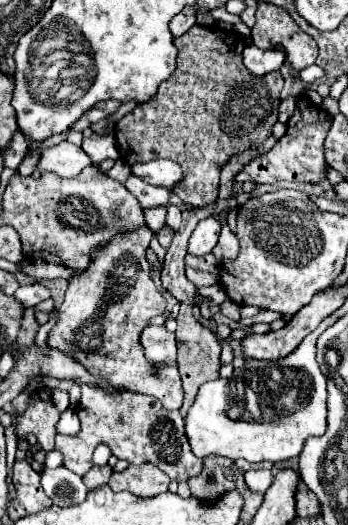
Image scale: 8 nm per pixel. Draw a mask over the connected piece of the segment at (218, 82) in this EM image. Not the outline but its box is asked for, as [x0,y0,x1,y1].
[115,25,283,205]

